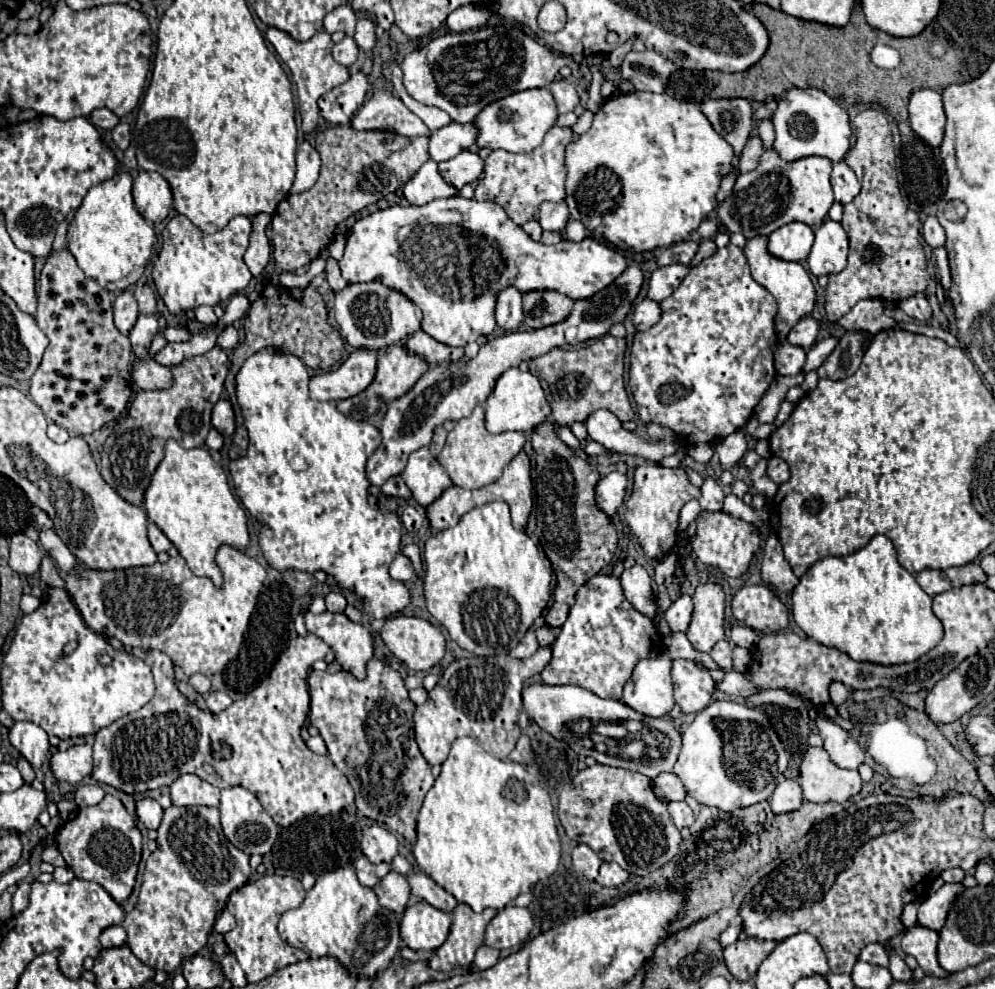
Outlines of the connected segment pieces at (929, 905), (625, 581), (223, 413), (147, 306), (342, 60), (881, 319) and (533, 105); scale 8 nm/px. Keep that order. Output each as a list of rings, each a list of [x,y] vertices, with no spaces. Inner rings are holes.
[[[945,884],[935,894],[931,894],[919,906],[919,914],[917,914],[919,926],[925,926],[929,930],[939,932],[945,924],[945,916],[947,916],[947,908],[951,908],[951,900],[955,900],[955,896],[961,890],[963,890],[961,884]]]
[[[639,564],[625,570],[621,574],[621,586],[623,586],[627,600],[631,600],[631,604],[635,604],[635,608],[639,608],[641,612],[647,612],[647,616],[651,616],[651,620],[653,620],[653,616],[655,616],[655,594],[653,594],[651,578],[649,578],[647,570]]]
[[[219,400],[213,408],[213,428],[223,434],[223,436],[231,436],[235,432],[235,416],[233,416],[233,408],[227,400]]]
[[[137,284],[133,294],[135,294],[137,302],[139,302],[139,312],[143,312],[143,314],[155,314],[157,312],[155,292],[147,284]]]
[[[343,38],[341,42],[337,42],[335,46],[333,46],[333,58],[335,58],[335,62],[337,64],[341,64],[341,66],[347,66],[347,68],[351,68],[355,62],[357,62],[357,56],[359,56],[359,48],[357,48],[357,44],[353,42],[353,38]]]
[[[869,298],[869,300],[861,300],[850,312],[843,316],[837,324],[845,330],[851,328],[859,328],[869,332],[871,336],[887,330],[887,328],[895,328],[897,320],[885,312],[881,300],[877,298]]]
[[[533,88],[533,90],[515,92],[503,100],[497,100],[495,104],[489,104],[475,118],[475,122],[479,126],[479,136],[477,136],[475,144],[479,148],[491,148],[491,150],[503,148],[507,152],[527,154],[543,142],[543,136],[555,124],[557,116],[559,114],[557,114],[555,100],[547,88]]]

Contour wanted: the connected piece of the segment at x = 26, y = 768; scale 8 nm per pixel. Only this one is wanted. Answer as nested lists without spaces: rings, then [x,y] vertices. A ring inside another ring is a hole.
[[[19,758],[19,760],[17,760],[17,768],[19,768],[19,772],[21,772],[21,776],[23,776],[25,784],[27,784],[27,786],[31,786],[31,784],[33,784],[33,780],[35,780],[35,772],[33,772],[31,764],[27,764],[27,760]]]

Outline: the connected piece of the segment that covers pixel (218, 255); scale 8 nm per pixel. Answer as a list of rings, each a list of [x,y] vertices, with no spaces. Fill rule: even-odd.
[[[177,214],[169,220],[169,224],[165,226],[165,230],[161,232],[163,236],[163,244],[161,244],[161,252],[153,264],[153,280],[157,286],[159,296],[163,298],[165,306],[169,308],[171,314],[179,314],[185,312],[187,308],[195,310],[201,304],[207,306],[215,306],[227,298],[231,298],[233,294],[239,294],[247,288],[247,284],[251,282],[251,272],[243,262],[243,254],[249,246],[249,238],[253,232],[253,224],[247,216],[235,216],[223,230],[215,232],[215,234],[205,234],[201,232],[187,216]]]

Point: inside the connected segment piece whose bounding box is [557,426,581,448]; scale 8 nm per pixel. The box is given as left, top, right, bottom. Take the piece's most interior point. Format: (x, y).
(564, 433)

